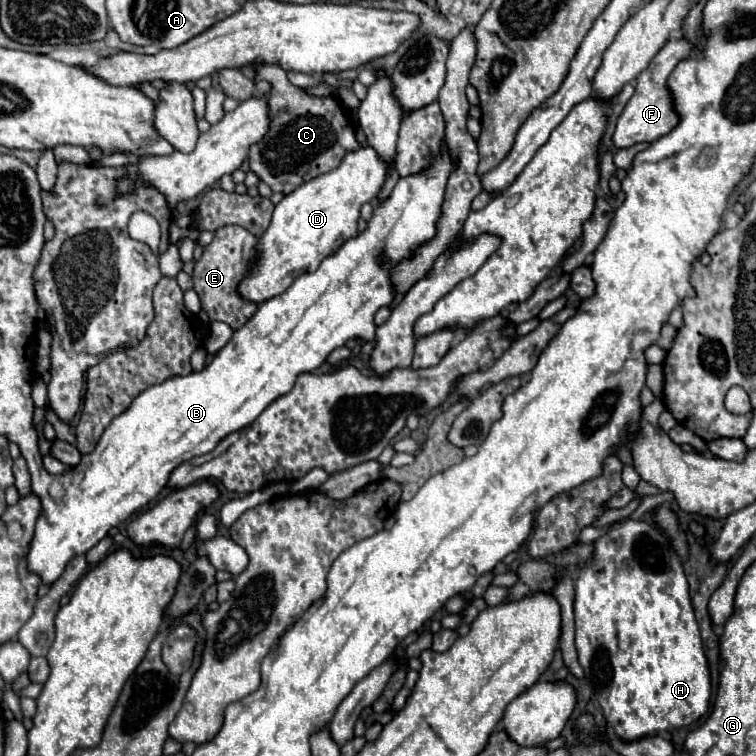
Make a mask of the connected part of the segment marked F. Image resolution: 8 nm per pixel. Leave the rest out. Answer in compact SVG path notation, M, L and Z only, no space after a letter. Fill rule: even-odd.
M684 38L680 40L670 40L664 44L664 48L652 58L648 68L638 74L636 78L636 90L628 104L624 106L622 114L618 116L616 130L612 134L612 144L614 148L630 148L636 142L654 142L654 138L660 138L662 134L668 134L676 124L678 116L674 114L674 106L670 102L670 90L666 90L666 78L670 76L670 70L682 60L688 58L692 52L692 44L686 42Z

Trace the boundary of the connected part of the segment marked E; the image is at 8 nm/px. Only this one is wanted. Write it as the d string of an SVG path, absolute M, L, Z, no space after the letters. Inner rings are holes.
M222 226L214 232L214 240L204 248L202 258L194 264L194 292L200 296L202 310L208 314L210 320L226 322L234 330L242 328L258 308L256 304L246 302L236 290L238 282L244 278L246 268L250 266L250 260L256 254L256 242L258 238L242 226Z

